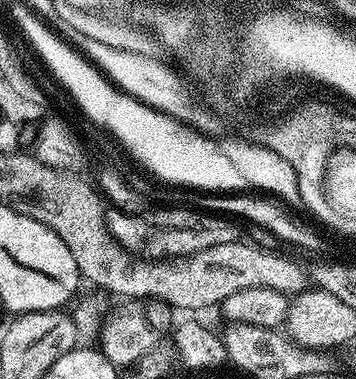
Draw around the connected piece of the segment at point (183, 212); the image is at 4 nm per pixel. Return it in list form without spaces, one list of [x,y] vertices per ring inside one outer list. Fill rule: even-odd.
[[[108,206],[104,209],[104,221],[110,235],[120,243],[125,252],[151,262],[194,256],[202,250],[210,250],[210,246],[226,246],[226,242],[241,239],[241,225],[233,222],[227,215],[217,215],[215,212],[201,211],[194,207],[167,207],[152,206],[142,213],[126,213],[118,207]]]

